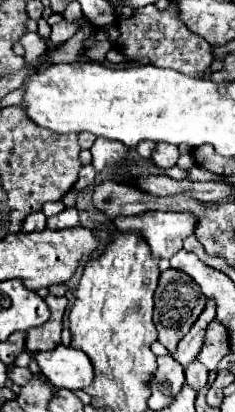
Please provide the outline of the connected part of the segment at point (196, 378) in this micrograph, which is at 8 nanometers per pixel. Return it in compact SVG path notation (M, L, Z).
M193 360L187 368L185 368L185 378L187 378L187 384L199 392L201 388L205 388L207 384L207 368L203 364L199 364L197 360Z

